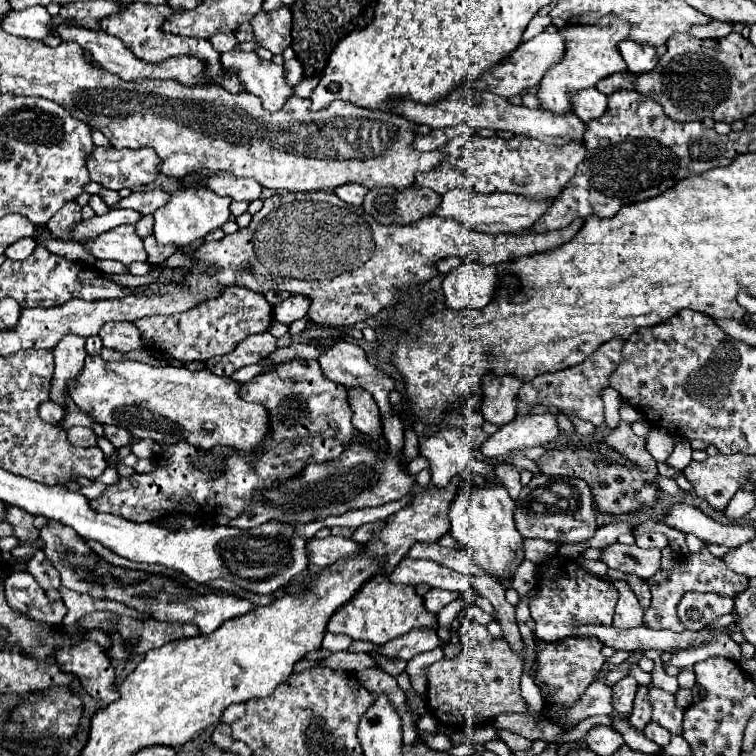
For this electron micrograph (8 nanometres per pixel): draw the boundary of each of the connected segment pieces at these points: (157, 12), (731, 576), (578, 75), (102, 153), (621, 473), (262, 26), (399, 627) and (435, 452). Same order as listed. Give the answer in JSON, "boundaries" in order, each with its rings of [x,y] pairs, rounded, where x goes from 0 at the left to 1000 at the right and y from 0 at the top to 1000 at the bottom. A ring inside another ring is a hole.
{"boundaries":[[[[175,3],[175,5],[167,5],[164,11],[159,11],[151,21],[140,21],[132,26],[132,34],[138,42],[159,50],[177,71],[180,77],[190,79],[190,82],[198,82],[198,85],[209,85],[225,74],[241,74],[241,71],[249,71],[249,74],[259,74],[265,79],[270,79],[275,85],[275,95],[280,101],[291,101],[294,98],[294,85],[291,85],[291,71],[280,63],[280,58],[275,53],[265,53],[265,50],[238,50],[238,48],[230,48],[230,45],[217,45],[212,40],[214,29],[230,16],[230,13],[222,13],[225,8],[220,5],[190,5],[190,3]]],[[[929,725],[926,733],[899,735],[892,754],[886,754],[886,757],[870,754],[857,770],[860,770],[860,780],[862,780],[862,796],[852,807],[852,825],[857,831],[865,831],[865,833],[881,831],[881,833],[889,833],[889,836],[902,836],[905,833],[902,823],[894,815],[894,802],[907,783],[947,783],[947,786],[971,791],[989,778],[989,765],[987,762],[974,759],[971,754],[960,751],[958,741],[942,735],[934,725]]],[[[804,19],[794,26],[788,26],[786,32],[762,32],[762,34],[749,32],[746,37],[741,37],[741,42],[749,56],[746,77],[735,87],[728,87],[728,93],[717,103],[712,130],[717,132],[717,140],[725,143],[728,148],[749,151],[757,146],[757,138],[751,130],[754,122],[765,122],[770,116],[783,116],[791,106],[812,98],[812,95],[831,93],[828,82],[823,79],[823,74],[817,69],[817,58],[831,50],[833,29],[828,29],[812,19]]],[[[130,196],[114,212],[119,238],[130,241],[143,251],[161,249],[188,249],[206,238],[209,206],[198,196],[188,198],[153,198],[153,196]]],[[[820,556],[820,561],[802,574],[799,579],[788,582],[775,582],[762,590],[746,590],[746,593],[733,593],[725,595],[717,608],[712,611],[712,619],[722,630],[754,630],[754,632],[770,632],[775,640],[780,640],[783,656],[786,656],[786,672],[796,680],[831,680],[831,677],[844,677],[849,672],[865,669],[865,664],[873,659],[873,646],[870,646],[870,619],[868,608],[854,598],[854,582],[841,577],[833,566],[831,558]],[[791,587],[802,587],[804,593],[820,598],[828,608],[839,611],[844,619],[831,619],[825,614],[810,611],[802,601],[791,595]],[[799,608],[799,616],[791,616],[791,611]]],[[[368,11],[362,16],[344,13],[331,29],[336,37],[336,53],[360,71],[373,71],[386,58],[386,16],[384,11]]],[[[495,762],[487,767],[476,783],[463,794],[463,799],[452,802],[434,823],[434,836],[458,839],[466,847],[481,847],[492,852],[508,852],[519,844],[526,844],[548,831],[579,831],[577,812],[566,810],[561,794],[550,786],[548,775],[532,775],[516,770],[511,762]]],[[[590,566],[569,579],[556,582],[556,601],[566,606],[571,622],[571,640],[585,646],[603,627],[624,622],[648,638],[656,632],[653,616],[632,611],[624,603],[624,582],[611,566]]]]}

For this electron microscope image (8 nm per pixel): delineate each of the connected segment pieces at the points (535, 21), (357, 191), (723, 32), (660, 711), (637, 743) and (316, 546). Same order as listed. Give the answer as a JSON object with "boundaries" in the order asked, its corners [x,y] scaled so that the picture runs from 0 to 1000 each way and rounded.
{"boundaries":[[[[706,21],[706,24],[704,24],[704,29],[698,32],[698,37],[693,40],[690,53],[696,56],[696,53],[701,53],[701,50],[712,48],[714,42],[720,42],[720,37],[722,37],[725,32],[728,32],[728,24],[725,24],[725,21]]],[[[452,243],[447,249],[439,251],[450,265],[455,265],[458,270],[468,270],[468,272],[476,272],[481,259],[487,257],[487,251],[476,243]]],[[[942,26],[939,32],[934,34],[918,34],[913,40],[913,45],[918,45],[921,50],[958,50],[968,42],[968,32],[960,32],[960,29],[952,29],[952,26]]],[[[860,910],[860,926],[862,926],[862,934],[865,934],[862,952],[868,958],[878,960],[884,968],[899,971],[902,968],[905,939],[894,934],[892,918],[884,918],[884,915],[873,913],[873,910]]],[[[807,944],[807,950],[812,952],[810,963],[815,963],[823,971],[825,981],[833,989],[841,989],[841,992],[854,995],[854,997],[870,997],[873,995],[873,989],[862,979],[854,979],[854,974],[849,968],[844,968],[839,960],[833,960],[825,950],[815,950],[815,944]]],[[[434,709],[434,712],[413,712],[407,717],[407,738],[410,746],[415,749],[434,749],[450,738],[455,738],[458,733],[471,730],[471,722],[452,709]]]]}

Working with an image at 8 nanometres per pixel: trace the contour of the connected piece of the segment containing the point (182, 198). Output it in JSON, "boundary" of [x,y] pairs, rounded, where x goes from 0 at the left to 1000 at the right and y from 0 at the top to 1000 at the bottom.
{"boundary":[[[246,249],[230,254],[222,270],[204,280],[204,312],[209,323],[233,323],[235,328],[243,328],[246,323],[270,315],[275,307],[291,302],[304,291],[304,267],[304,262],[294,262],[275,249]]]}

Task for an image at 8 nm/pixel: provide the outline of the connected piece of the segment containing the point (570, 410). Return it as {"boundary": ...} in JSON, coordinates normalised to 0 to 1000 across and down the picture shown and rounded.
{"boundary":[[[807,450],[799,458],[794,458],[780,474],[775,474],[765,484],[754,484],[754,487],[741,489],[735,495],[714,495],[714,497],[704,500],[701,505],[696,505],[688,513],[685,526],[690,532],[696,532],[696,534],[735,537],[735,540],[741,540],[749,548],[757,548],[757,550],[765,550],[770,556],[783,558],[786,563],[799,561],[794,519],[804,511],[804,500],[807,500],[807,495],[815,489],[815,484],[820,479],[823,458],[825,458],[825,450]]]}

